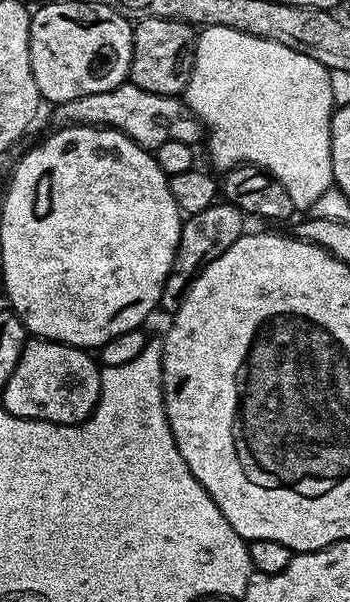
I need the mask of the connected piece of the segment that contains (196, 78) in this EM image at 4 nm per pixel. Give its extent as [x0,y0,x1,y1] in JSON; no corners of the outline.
[182,27,334,213]

